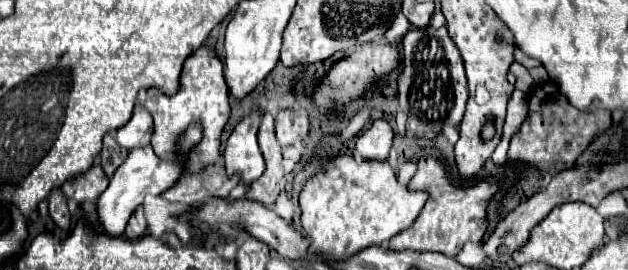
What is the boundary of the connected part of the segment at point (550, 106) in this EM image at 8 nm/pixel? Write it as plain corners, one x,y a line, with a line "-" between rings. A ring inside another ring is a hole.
553,82
545,86
537,86
529,96
529,114
523,122
521,130
511,138
507,156
511,160
521,160
529,166
539,168
543,174
561,172
575,166
575,160
589,148
589,142
603,134
611,126
611,112
595,110
581,112
573,108
563,94
559,94
-
543,154
543,156
537,156

